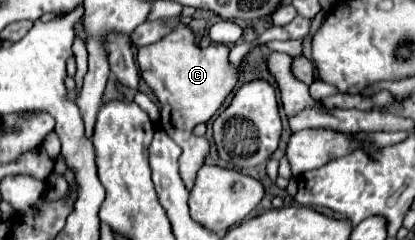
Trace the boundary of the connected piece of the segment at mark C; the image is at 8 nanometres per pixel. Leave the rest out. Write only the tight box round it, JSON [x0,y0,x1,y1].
[138,26,240,190]

